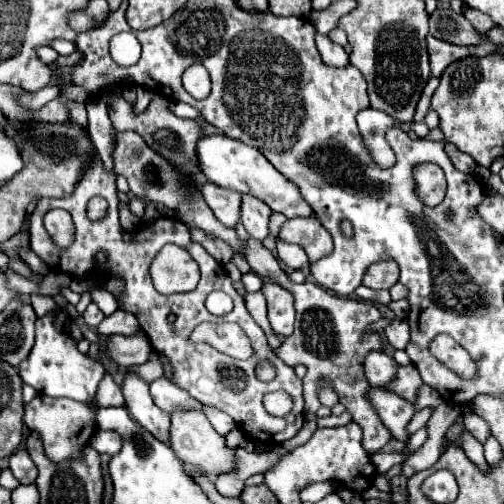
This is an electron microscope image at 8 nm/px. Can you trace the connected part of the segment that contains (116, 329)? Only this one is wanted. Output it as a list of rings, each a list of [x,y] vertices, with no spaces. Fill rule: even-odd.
[[[115,311],[113,315],[105,317],[103,323],[97,327],[97,333],[107,337],[107,335],[135,335],[139,333],[141,327],[137,323],[137,319],[131,313],[125,311]]]

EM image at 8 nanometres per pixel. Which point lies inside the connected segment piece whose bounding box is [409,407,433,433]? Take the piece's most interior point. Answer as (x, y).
(421, 417)

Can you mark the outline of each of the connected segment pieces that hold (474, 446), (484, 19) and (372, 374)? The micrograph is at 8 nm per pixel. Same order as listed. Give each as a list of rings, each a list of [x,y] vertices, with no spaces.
[[[467,429],[461,431],[461,447],[463,447],[463,451],[467,453],[467,457],[469,457],[473,463],[477,463],[483,471],[487,471],[487,461],[485,461],[485,457],[483,457],[483,445],[479,445],[477,439],[475,439]]]
[[[468,7],[463,14],[473,27],[481,33],[486,33],[495,26],[491,17],[476,9]]]
[[[371,351],[365,357],[365,371],[367,371],[367,379],[372,387],[385,389],[387,379],[393,379],[395,375],[395,359],[385,355],[383,351]]]

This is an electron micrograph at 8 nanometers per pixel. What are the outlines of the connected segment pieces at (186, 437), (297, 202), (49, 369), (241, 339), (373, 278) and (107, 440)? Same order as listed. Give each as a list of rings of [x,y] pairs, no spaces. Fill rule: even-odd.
[[[185,411],[171,415],[169,445],[185,465],[193,465],[195,469],[203,471],[211,481],[217,481],[217,477],[223,473],[233,473],[237,467],[235,447],[227,445],[225,437],[213,429],[213,425],[207,421],[207,417],[201,411]]]
[[[203,135],[197,141],[197,159],[199,159],[201,171],[205,173],[205,177],[211,183],[237,191],[241,195],[249,193],[249,195],[265,201],[273,211],[283,213],[287,219],[311,217],[311,213],[313,213],[311,207],[299,195],[299,189],[289,179],[285,179],[255,147],[249,147],[227,135]]]
[[[53,315],[39,317],[35,325],[35,345],[27,359],[19,365],[19,375],[23,383],[37,389],[37,393],[47,397],[67,397],[81,403],[93,403],[99,383],[105,377],[105,369],[99,361],[89,355],[81,355],[77,345],[71,341],[67,331],[57,331],[53,327]]]
[[[201,323],[191,333],[189,339],[205,341],[205,333],[207,333],[207,343],[211,343],[215,349],[222,353],[237,357],[237,359],[249,359],[253,355],[250,341],[237,323]]]
[[[375,263],[367,269],[363,285],[371,289],[391,289],[399,281],[399,269],[395,263]]]
[[[95,431],[89,439],[89,447],[93,447],[99,453],[115,455],[119,451],[119,435],[115,435],[113,431]]]

